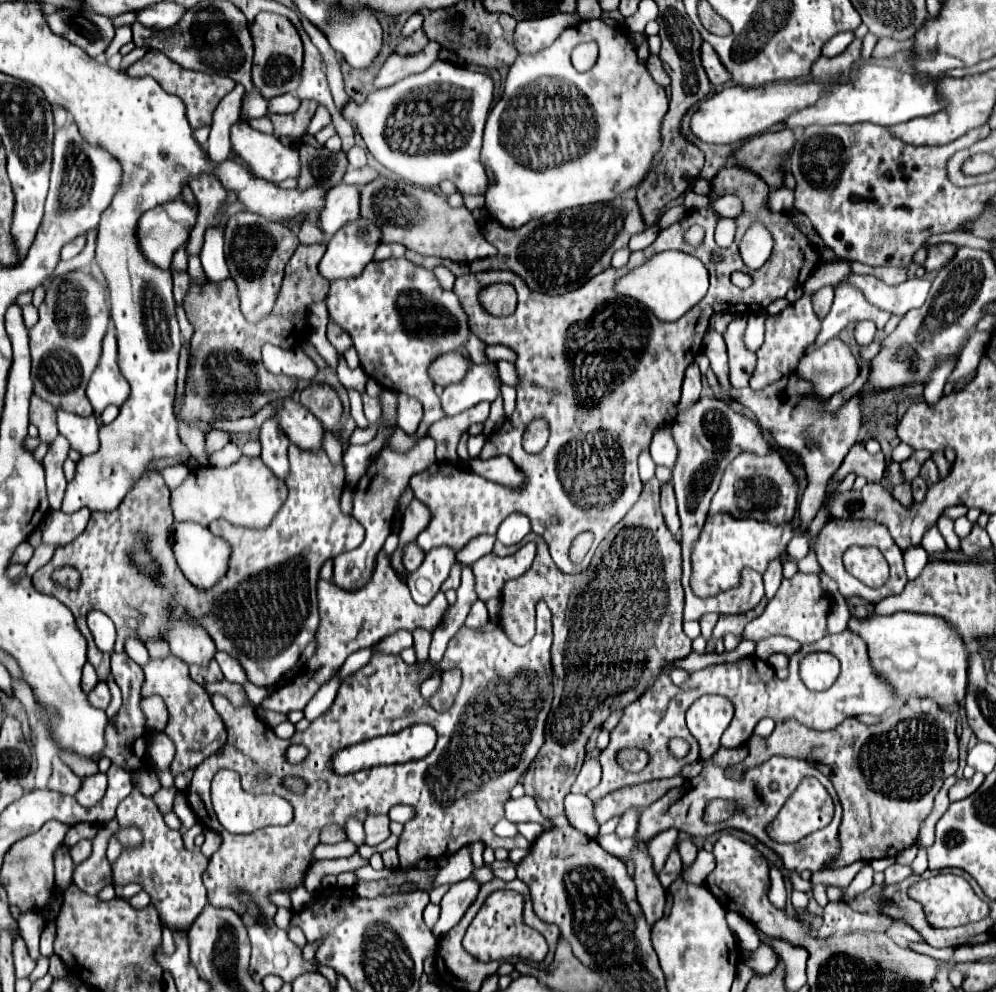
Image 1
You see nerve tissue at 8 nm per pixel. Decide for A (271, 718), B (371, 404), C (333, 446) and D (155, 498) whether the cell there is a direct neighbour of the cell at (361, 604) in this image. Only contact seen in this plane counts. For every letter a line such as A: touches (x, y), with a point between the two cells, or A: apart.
A: touches (272, 710)
B: apart
C: apart
D: touches (318, 609)

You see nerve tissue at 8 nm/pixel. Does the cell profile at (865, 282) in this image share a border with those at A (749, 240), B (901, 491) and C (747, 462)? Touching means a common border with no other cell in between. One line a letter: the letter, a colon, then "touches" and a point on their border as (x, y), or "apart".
A: apart
B: apart
C: apart

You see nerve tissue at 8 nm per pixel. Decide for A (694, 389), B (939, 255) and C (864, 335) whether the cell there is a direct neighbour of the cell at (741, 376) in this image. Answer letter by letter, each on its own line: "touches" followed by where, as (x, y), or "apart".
A: apart
B: apart
C: apart

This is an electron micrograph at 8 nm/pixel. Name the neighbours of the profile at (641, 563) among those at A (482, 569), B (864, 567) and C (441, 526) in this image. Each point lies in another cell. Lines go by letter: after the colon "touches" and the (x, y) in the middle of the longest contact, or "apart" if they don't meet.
A: touches (513, 554)
B: apart
C: touches (597, 545)

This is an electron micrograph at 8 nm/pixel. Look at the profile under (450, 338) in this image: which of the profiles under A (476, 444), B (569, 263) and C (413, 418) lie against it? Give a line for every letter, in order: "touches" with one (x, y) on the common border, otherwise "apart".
A: apart
B: apart
C: touches (422, 414)

